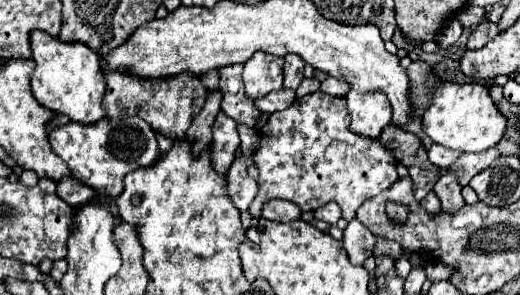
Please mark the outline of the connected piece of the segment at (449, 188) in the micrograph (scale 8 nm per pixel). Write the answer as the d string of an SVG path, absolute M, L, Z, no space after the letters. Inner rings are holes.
M448 170L444 176L440 176L440 180L434 186L434 192L442 202L442 210L454 212L464 204L460 190L462 190L462 184L458 182L458 176L454 172Z

